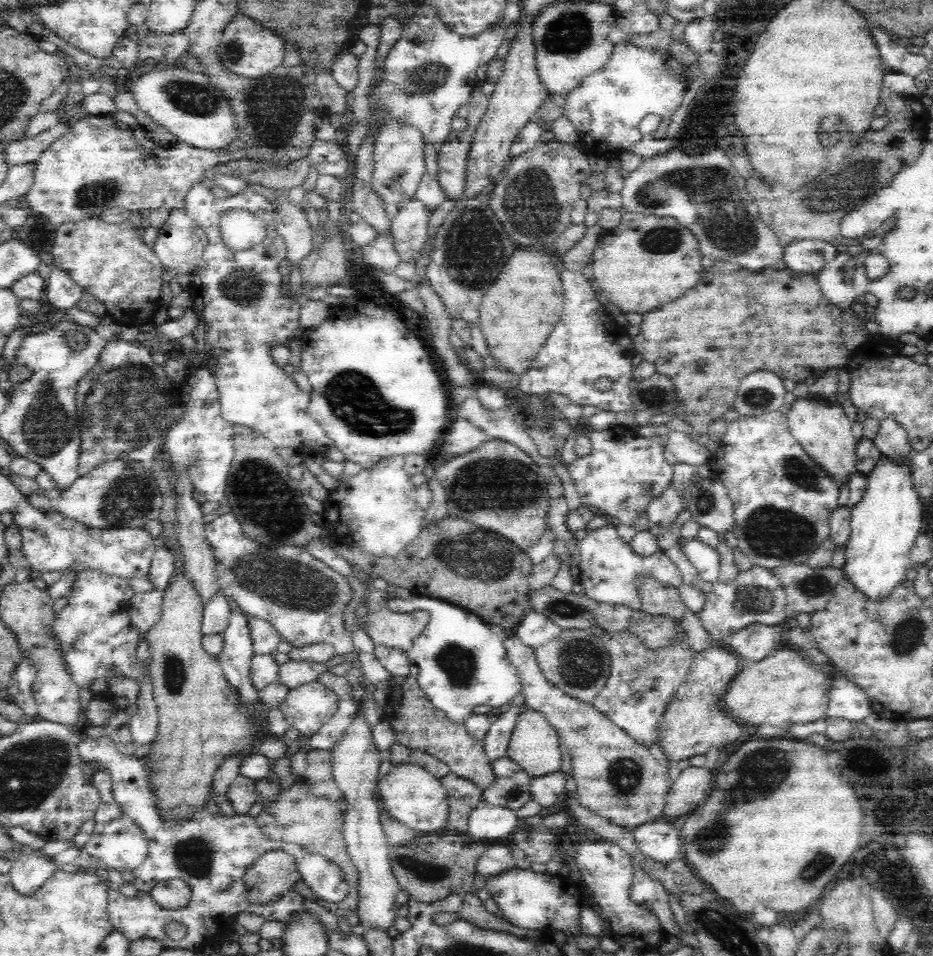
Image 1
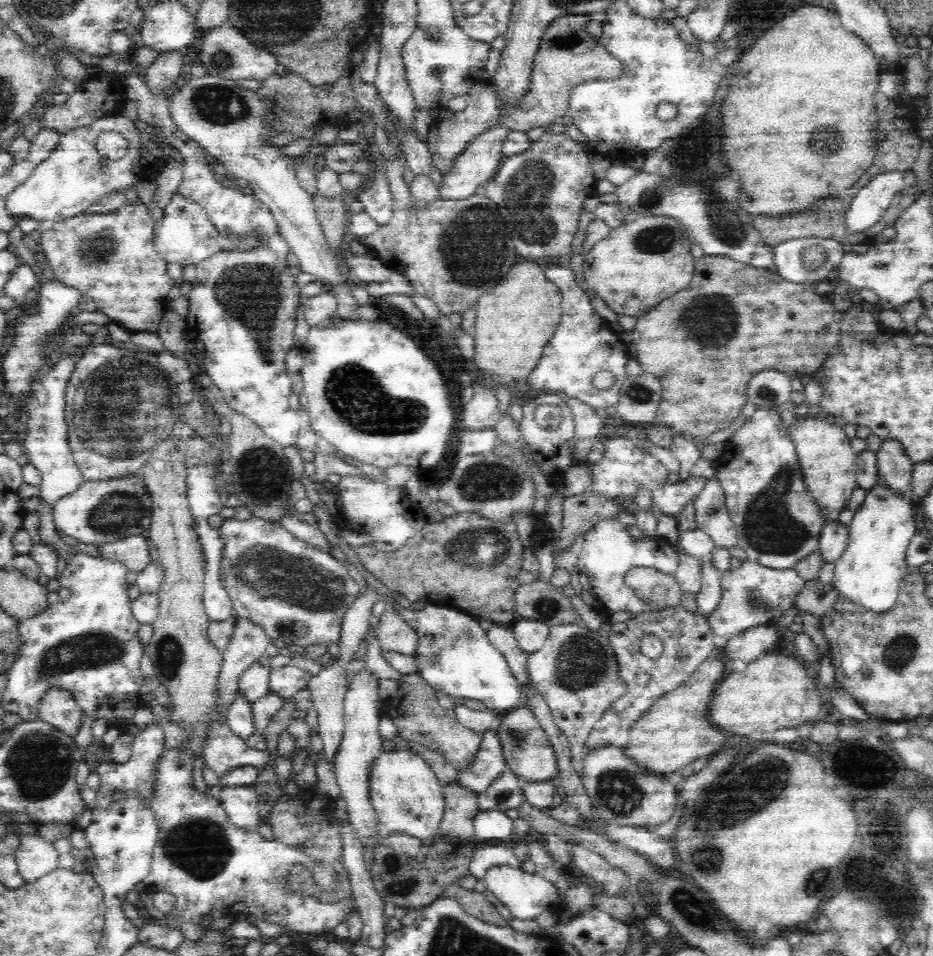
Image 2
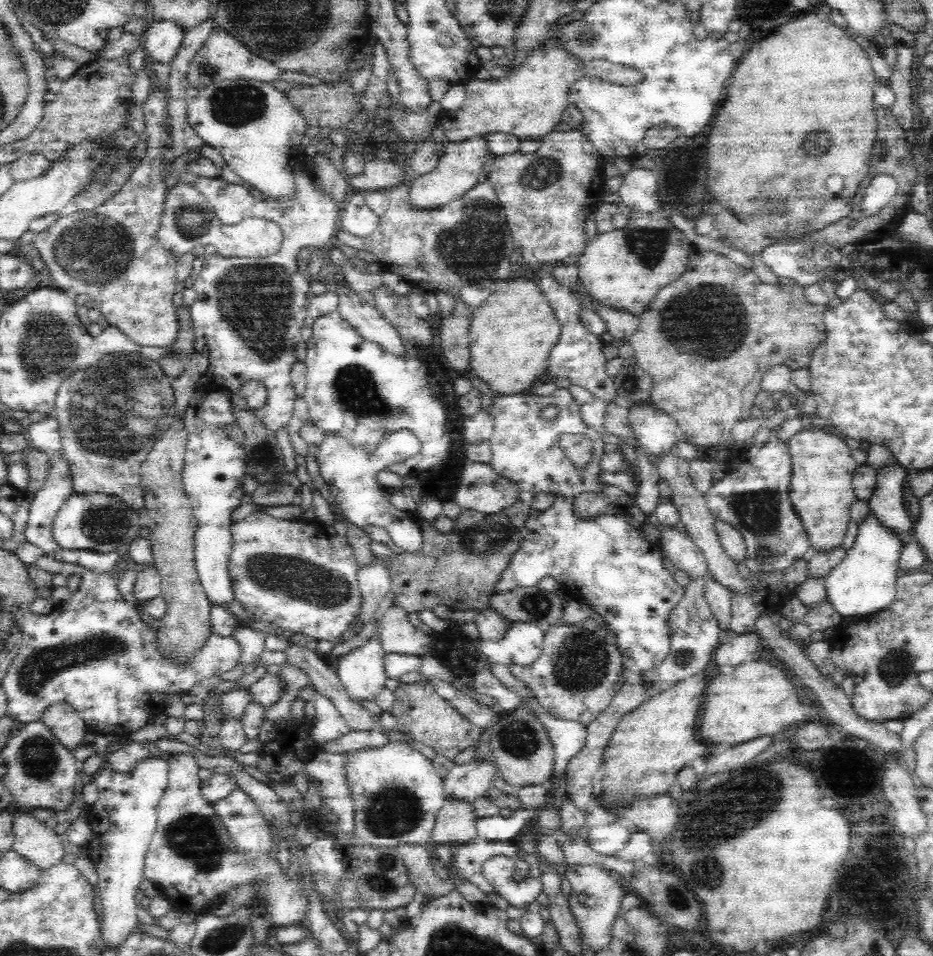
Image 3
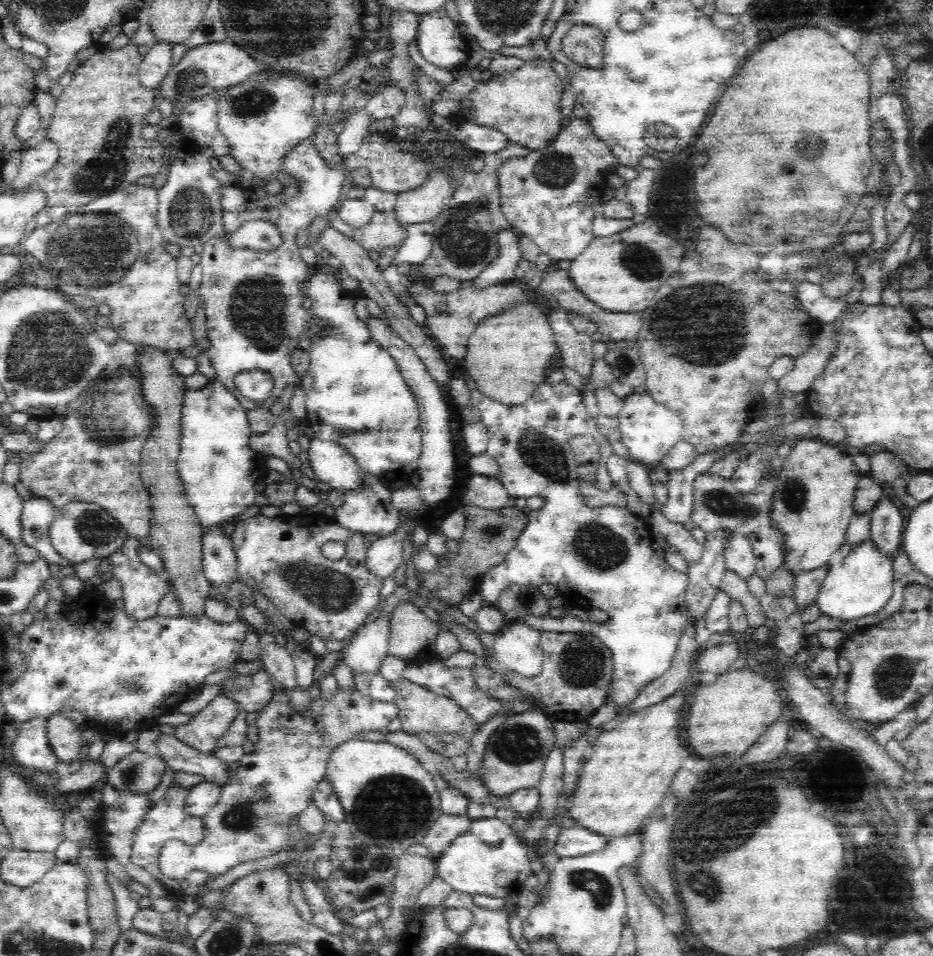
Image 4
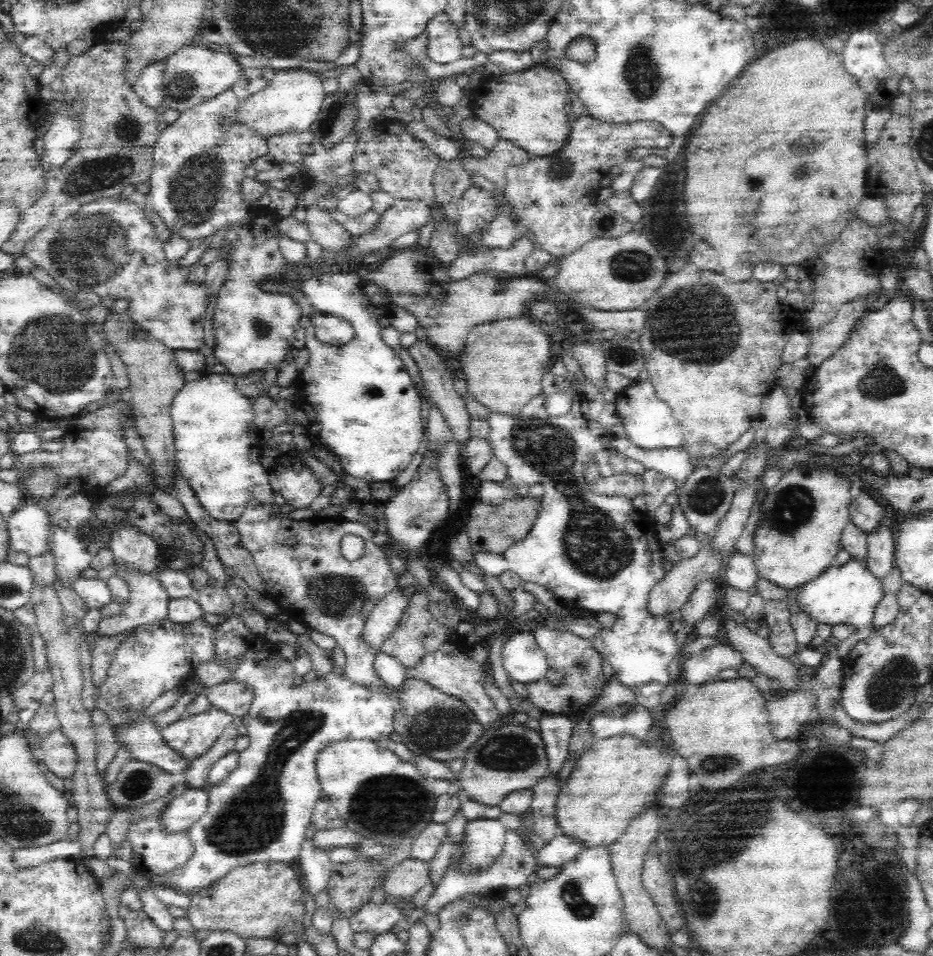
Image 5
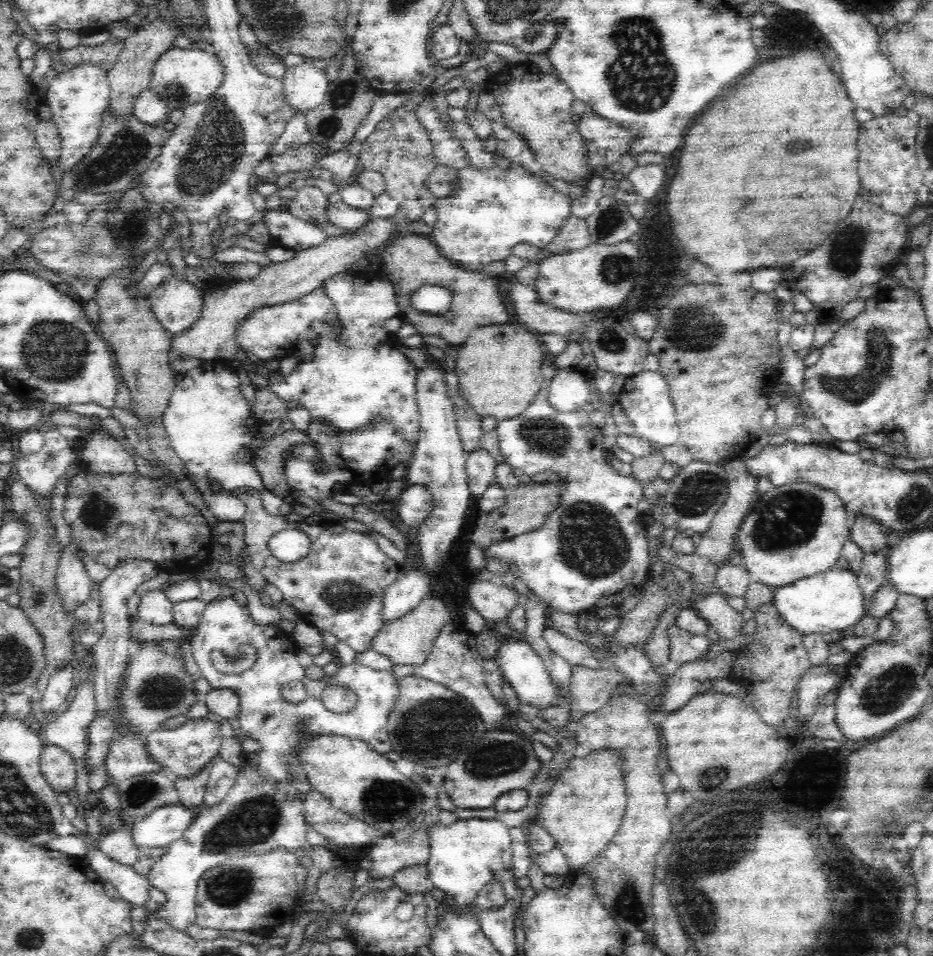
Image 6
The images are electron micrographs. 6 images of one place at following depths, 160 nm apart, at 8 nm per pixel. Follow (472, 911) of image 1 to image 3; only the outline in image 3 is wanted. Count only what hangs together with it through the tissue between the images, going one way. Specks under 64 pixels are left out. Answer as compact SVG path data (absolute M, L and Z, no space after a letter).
M398 843L395 848L409 870L409 879L415 884L416 890L422 892L427 900L449 895L455 889L454 882L443 882L434 873L430 865L430 850L427 846Z

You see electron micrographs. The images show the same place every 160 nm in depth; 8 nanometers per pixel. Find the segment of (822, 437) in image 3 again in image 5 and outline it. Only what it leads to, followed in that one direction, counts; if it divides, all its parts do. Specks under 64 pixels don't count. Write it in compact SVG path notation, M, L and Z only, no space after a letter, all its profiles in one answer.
M811 459L786 471L780 482L768 489L755 532L754 558L761 579L787 590L801 588L835 565L846 524L852 521L867 535L882 524L885 508L867 490L860 490L852 500L852 483L853 478L842 471Z

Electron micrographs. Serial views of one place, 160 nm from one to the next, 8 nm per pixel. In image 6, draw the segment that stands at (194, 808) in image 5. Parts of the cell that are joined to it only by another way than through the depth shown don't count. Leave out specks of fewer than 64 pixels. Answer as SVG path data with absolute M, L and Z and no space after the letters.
M178 800L153 810L133 826L133 839L137 846L162 848L182 838L184 831L196 818L198 810L188 808Z

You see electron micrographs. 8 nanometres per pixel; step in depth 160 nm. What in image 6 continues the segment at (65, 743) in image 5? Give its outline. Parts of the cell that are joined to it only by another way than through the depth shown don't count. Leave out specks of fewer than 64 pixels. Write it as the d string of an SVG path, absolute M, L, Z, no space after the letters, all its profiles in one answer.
M44 743L39 758L42 774L56 792L67 792L77 782L74 757L58 745Z

